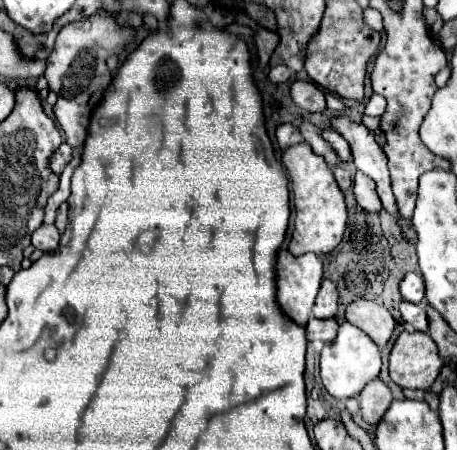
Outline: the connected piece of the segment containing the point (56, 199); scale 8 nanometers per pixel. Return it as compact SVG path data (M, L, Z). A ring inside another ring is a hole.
M74 156L74 160L68 164L68 168L62 172L60 176L60 186L58 190L48 198L48 204L46 204L46 218L44 218L44 224L54 224L54 218L56 218L56 210L62 202L66 202L66 198L70 196L70 176L74 172L74 166L78 164L78 156Z

